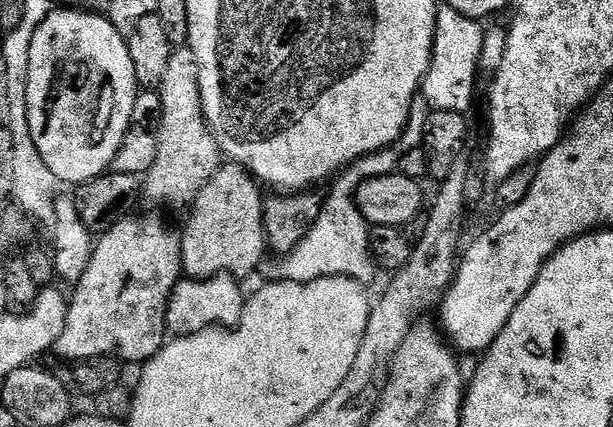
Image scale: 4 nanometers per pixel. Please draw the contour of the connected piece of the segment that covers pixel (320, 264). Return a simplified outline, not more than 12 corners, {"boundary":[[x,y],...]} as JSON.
{"boundary":[[367,154],[331,183],[332,195],[289,254],[282,282],[374,271],[370,227],[356,206],[362,182],[397,173]]}

